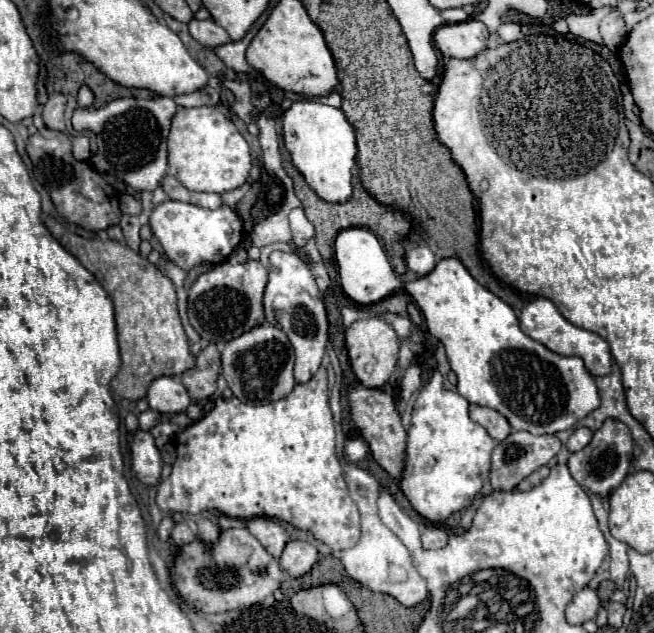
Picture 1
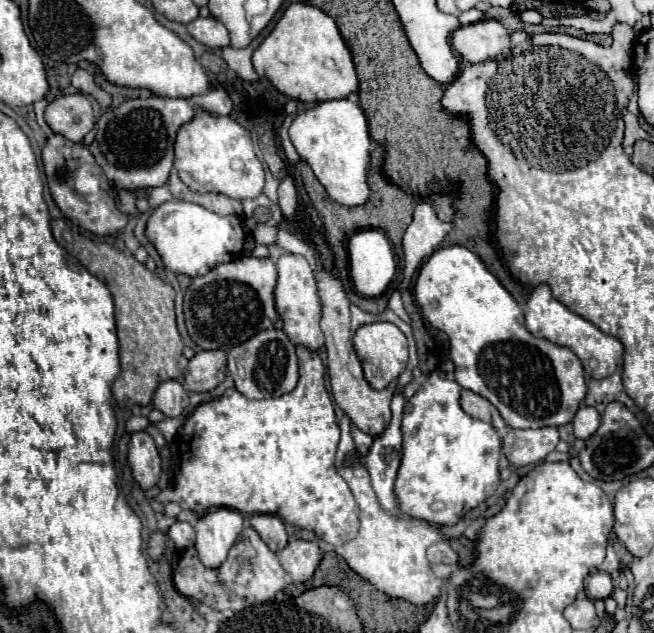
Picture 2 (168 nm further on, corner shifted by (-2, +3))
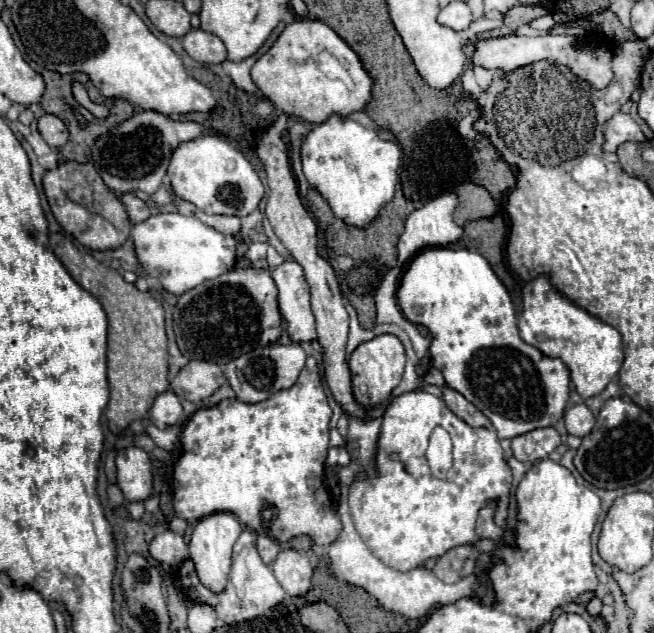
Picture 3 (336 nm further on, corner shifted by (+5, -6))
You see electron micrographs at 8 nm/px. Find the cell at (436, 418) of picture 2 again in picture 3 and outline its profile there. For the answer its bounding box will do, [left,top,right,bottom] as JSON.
[350,390,512,572]

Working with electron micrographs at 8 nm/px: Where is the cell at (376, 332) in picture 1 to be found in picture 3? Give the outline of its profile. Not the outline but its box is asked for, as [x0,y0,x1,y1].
[350,334,406,408]

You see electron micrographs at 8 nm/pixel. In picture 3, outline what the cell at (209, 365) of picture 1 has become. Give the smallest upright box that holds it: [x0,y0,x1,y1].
[170,360,226,402]

